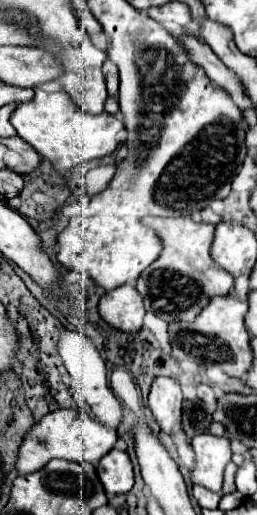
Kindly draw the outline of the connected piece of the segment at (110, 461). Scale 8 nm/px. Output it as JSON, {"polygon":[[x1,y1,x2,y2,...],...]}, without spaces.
{"polygon":[[113,449,109,455,101,457,97,475,109,493,127,493,133,487,133,465,125,451]]}

